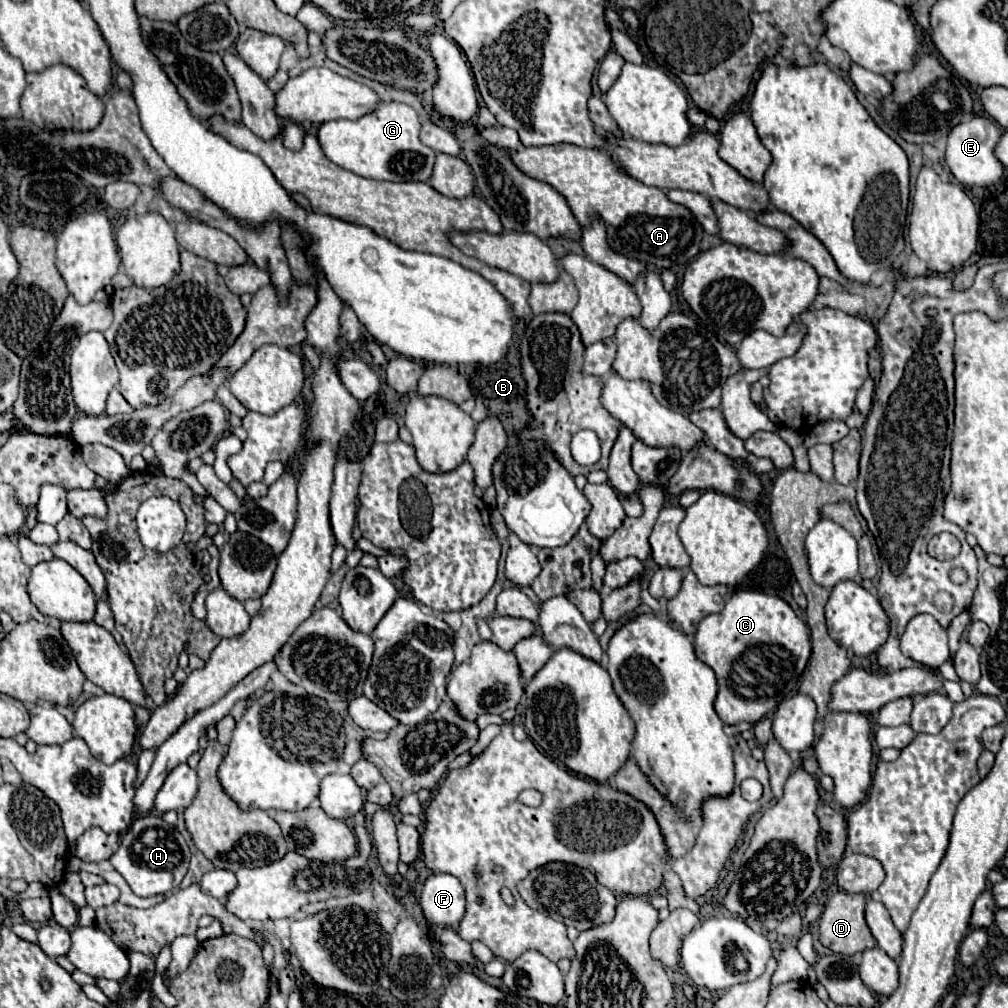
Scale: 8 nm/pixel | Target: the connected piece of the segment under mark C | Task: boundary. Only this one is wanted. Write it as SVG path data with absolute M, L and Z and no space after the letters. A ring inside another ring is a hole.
M738 590L726 602L722 612L710 614L700 620L694 638L694 650L696 656L716 672L720 686L716 698L716 712L720 720L724 724L758 722L798 688L798 680L810 658L810 636L806 624L782 598L768 596L764 592Z

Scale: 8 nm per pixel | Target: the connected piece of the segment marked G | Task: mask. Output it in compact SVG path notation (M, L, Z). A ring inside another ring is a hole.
M382 102L378 110L360 120L330 120L318 130L324 154L358 176L390 182L428 182L436 152L420 142L420 118L414 108L398 102Z

